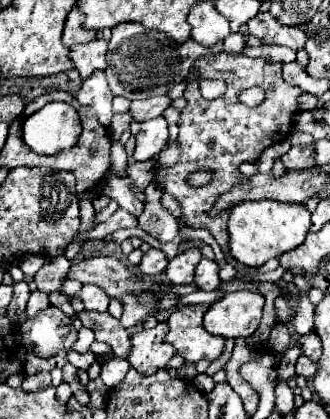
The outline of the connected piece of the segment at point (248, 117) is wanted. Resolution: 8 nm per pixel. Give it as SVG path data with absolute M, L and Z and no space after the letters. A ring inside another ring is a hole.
M217 53L213 57L201 57L193 63L197 77L193 81L187 81L185 85L185 101L187 107L181 111L179 117L179 149L181 157L177 165L173 167L159 167L157 169L157 183L163 187L165 193L173 195L181 205L181 219L189 227L203 227L207 229L221 249L229 245L229 231L227 231L227 219L231 209L223 209L217 213L217 217L211 217L211 209L217 203L217 199L227 193L233 185L249 183L249 177L239 171L241 163L255 163L259 155L283 141L293 125L293 115L297 113L297 99L303 93L299 87L293 87L283 81L281 67L283 63L273 63L267 59L253 59L245 55L233 55L233 53ZM201 79L223 79L227 83L227 93L219 99L207 101L199 93ZM249 87L263 87L265 99L263 103L255 107L247 107L239 101L239 93ZM199 169L211 171L211 183L209 187L191 187L187 183L187 177Z

